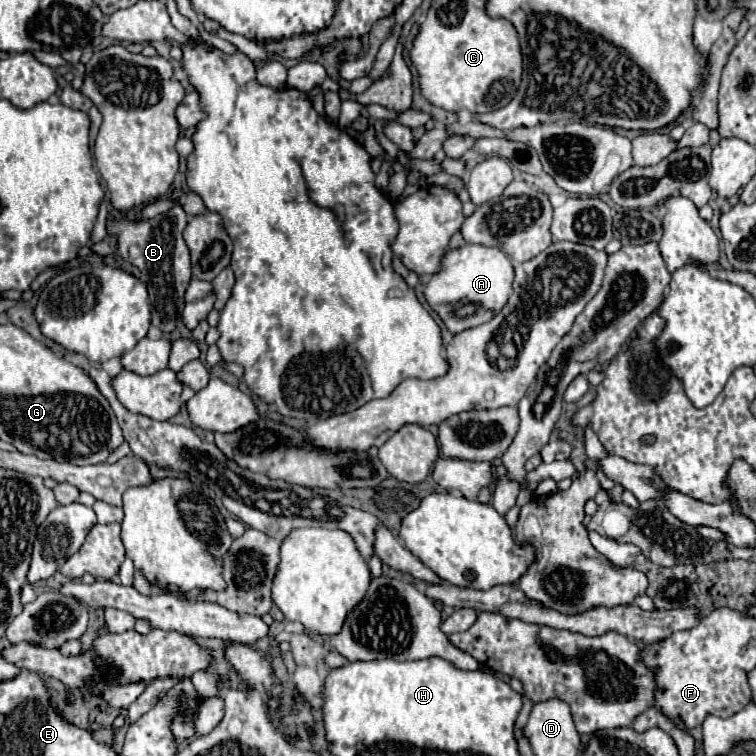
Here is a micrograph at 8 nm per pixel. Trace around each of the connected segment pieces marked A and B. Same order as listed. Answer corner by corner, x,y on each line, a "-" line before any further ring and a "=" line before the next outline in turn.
466,244
456,250
444,252
440,272
436,272
424,284
424,298
446,324
448,332
458,334
466,328
488,322
496,312
500,312
512,294
512,280
512,262
500,248
=
174,202
174,206
166,214
160,214
152,220
130,222
126,218
108,218
106,222
108,234
116,240
116,248
120,256
142,272
142,278
150,294
152,324
158,326
164,334
170,334
176,328
176,324
182,320
184,292
192,278
190,252
182,238
186,224
188,224
188,216
180,206
180,202

